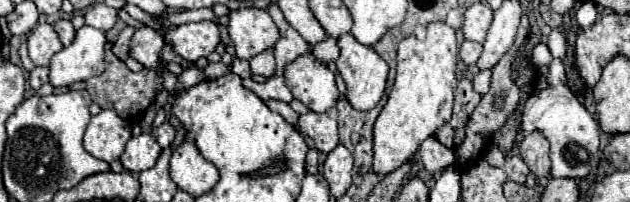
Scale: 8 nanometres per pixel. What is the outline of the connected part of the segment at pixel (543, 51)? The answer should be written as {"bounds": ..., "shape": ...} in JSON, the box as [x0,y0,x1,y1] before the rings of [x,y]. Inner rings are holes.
{"bounds":[532,43,553,67],"shape":[[[538,43],[532,53],[532,63],[535,67],[549,66],[549,63],[553,60],[549,49],[545,43]]]}

